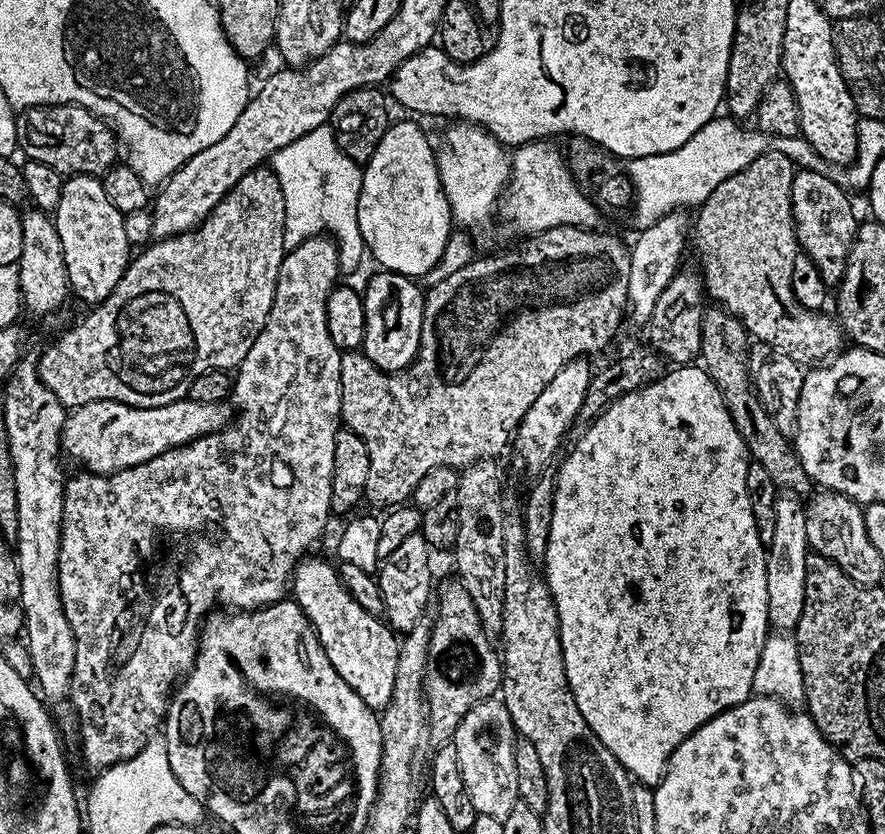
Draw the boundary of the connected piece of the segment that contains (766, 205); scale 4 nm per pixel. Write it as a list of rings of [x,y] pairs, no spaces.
[[[774,152],[762,154],[758,158],[754,158],[754,162],[750,162],[750,166],[746,166],[738,174],[726,178],[726,182],[722,182],[722,186],[718,186],[718,190],[714,190],[714,194],[710,194],[710,198],[706,198],[706,202],[699,205],[697,212],[700,213],[694,216],[696,252],[700,255],[700,268],[698,267],[698,272],[702,277],[702,288],[706,293],[707,299],[715,302],[732,316],[737,316],[743,322],[744,329],[748,331],[749,337],[755,338],[759,343],[769,344],[778,350],[782,350],[782,354],[790,354],[790,358],[794,358],[802,366],[816,366],[821,362],[827,361],[833,354],[839,353],[842,348],[840,343],[845,343],[846,337],[839,323],[827,311],[815,312],[814,310],[806,310],[806,306],[802,306],[802,302],[798,302],[798,298],[794,298],[794,286],[790,286],[790,273],[794,267],[794,258],[798,251],[796,231],[792,221],[792,199],[790,198],[790,186],[792,185],[793,175],[793,162],[786,155]]]

